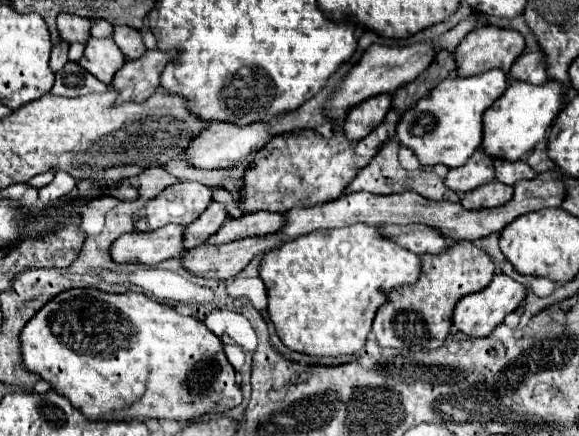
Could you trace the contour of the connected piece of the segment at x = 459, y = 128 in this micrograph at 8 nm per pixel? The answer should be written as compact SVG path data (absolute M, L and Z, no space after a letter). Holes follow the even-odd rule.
M490 69L490 71L486 71L482 75L474 75L474 77L456 77L456 75L452 77L450 75L440 85L436 85L436 89L432 89L432 93L428 97L420 99L408 113L404 113L404 117L400 119L400 125L396 127L396 135L402 145L410 147L416 153L416 157L422 165L432 167L436 163L444 163L448 167L460 167L480 147L482 115L506 91L506 87L508 87L508 77L502 69ZM420 113L434 115L436 127L434 127L434 131L422 135L422 137L414 137L412 127L414 127L414 119Z

